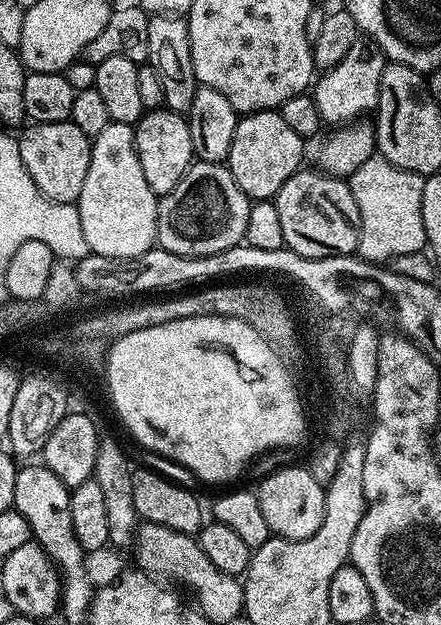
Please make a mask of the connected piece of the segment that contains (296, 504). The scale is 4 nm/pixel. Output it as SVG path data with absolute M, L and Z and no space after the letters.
M305 465L286 466L283 470L274 470L259 486L256 486L260 512L264 512L264 521L271 535L287 538L293 542L308 540L324 520L326 491L323 483L317 482Z

